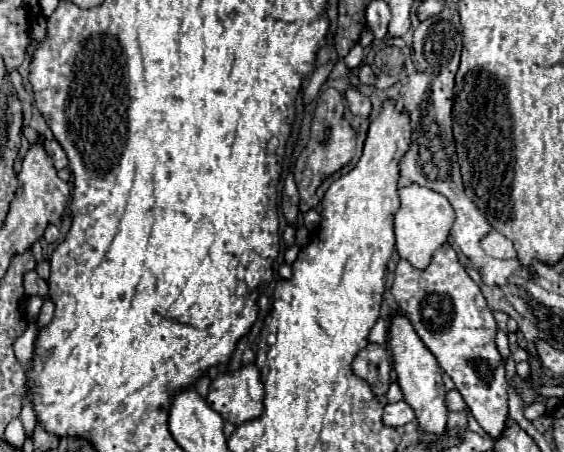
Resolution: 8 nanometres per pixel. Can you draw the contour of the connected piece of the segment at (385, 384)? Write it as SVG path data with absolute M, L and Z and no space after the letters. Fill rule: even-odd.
M367 344L353 360L353 372L367 380L371 390L379 394L387 394L391 384L391 362L387 350L379 344Z

